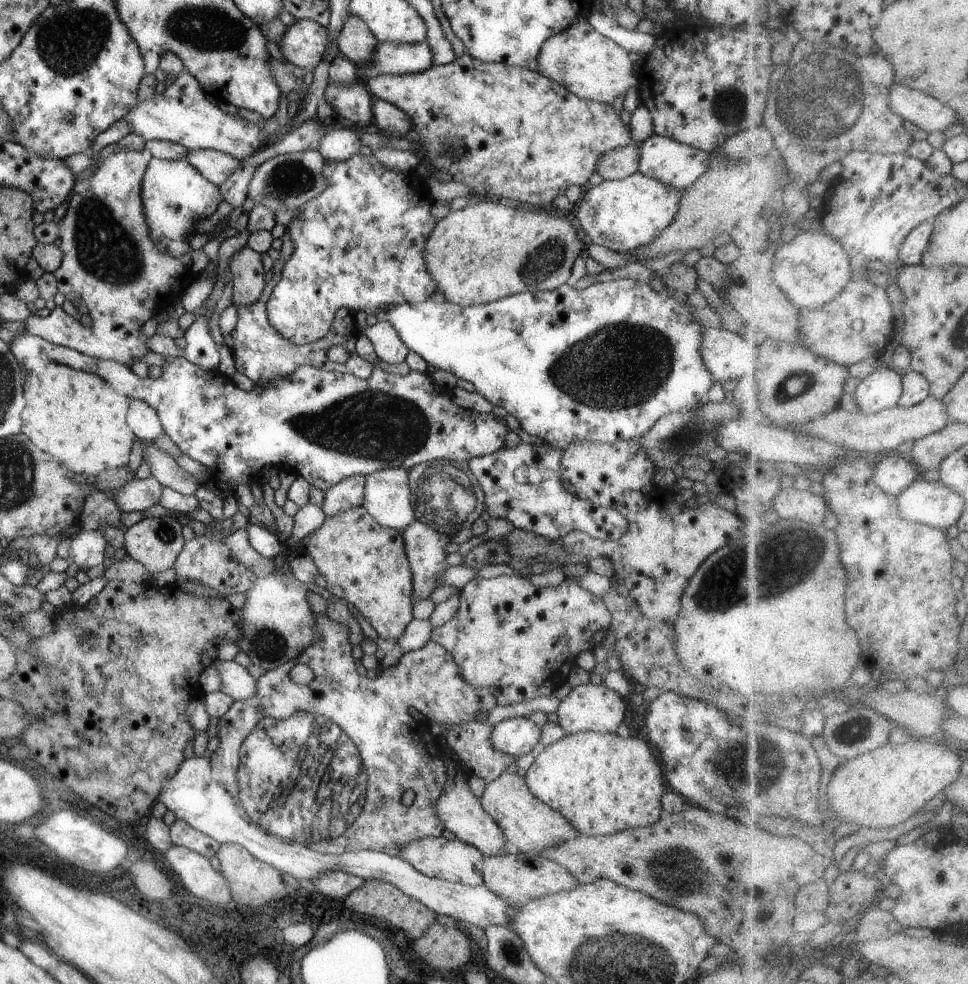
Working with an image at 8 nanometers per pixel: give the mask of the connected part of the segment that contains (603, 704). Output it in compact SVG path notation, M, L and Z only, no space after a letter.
M591 683L582 684L572 687L570 694L560 700L556 713L558 714L558 724L562 726L566 735L583 731L615 733L626 716L626 700L604 684L600 686Z

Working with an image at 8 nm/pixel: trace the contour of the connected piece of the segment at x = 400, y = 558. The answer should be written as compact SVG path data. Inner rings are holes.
M364 506L346 512L326 516L320 528L302 538L298 549L312 557L318 573L326 579L325 595L332 595L353 604L365 620L374 628L378 636L385 639L400 640L404 636L406 626L413 620L412 598L413 578L404 548L401 533L392 528L384 527L366 511Z

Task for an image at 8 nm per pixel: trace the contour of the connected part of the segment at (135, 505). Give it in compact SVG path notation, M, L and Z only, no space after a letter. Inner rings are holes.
M135 475L130 480L124 480L124 484L114 492L113 498L123 512L142 511L158 505L162 490L164 487L156 478L150 476L140 480Z

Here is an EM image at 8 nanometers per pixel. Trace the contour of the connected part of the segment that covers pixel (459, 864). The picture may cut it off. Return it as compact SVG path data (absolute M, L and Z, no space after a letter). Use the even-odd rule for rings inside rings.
M426 837L403 846L398 858L408 862L418 872L425 874L427 877L442 879L451 883L476 886L484 884L482 874L478 872L478 867L483 857L483 854L476 847L461 840L448 840L444 837Z

